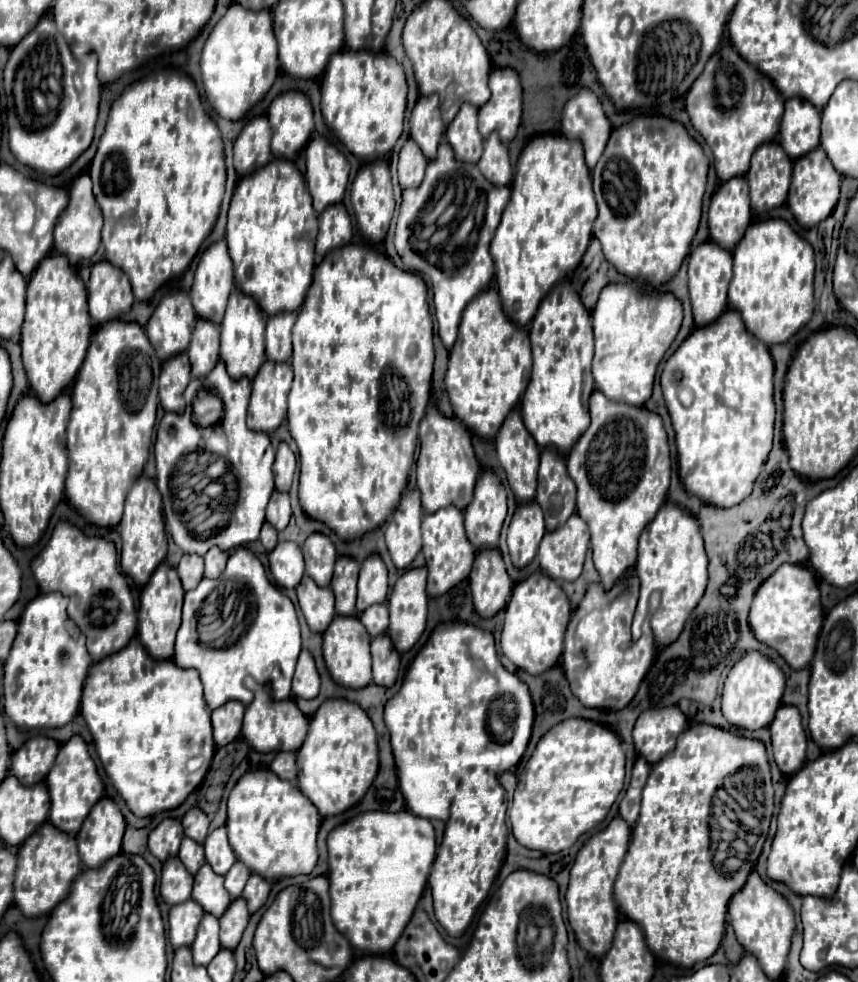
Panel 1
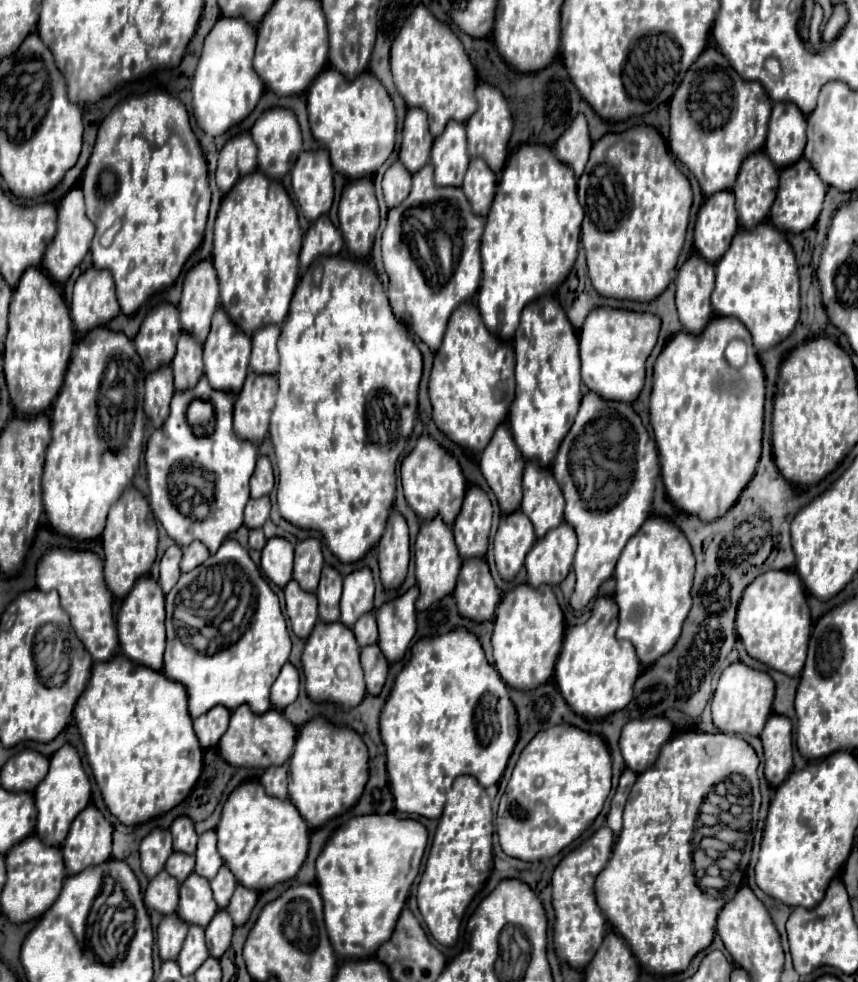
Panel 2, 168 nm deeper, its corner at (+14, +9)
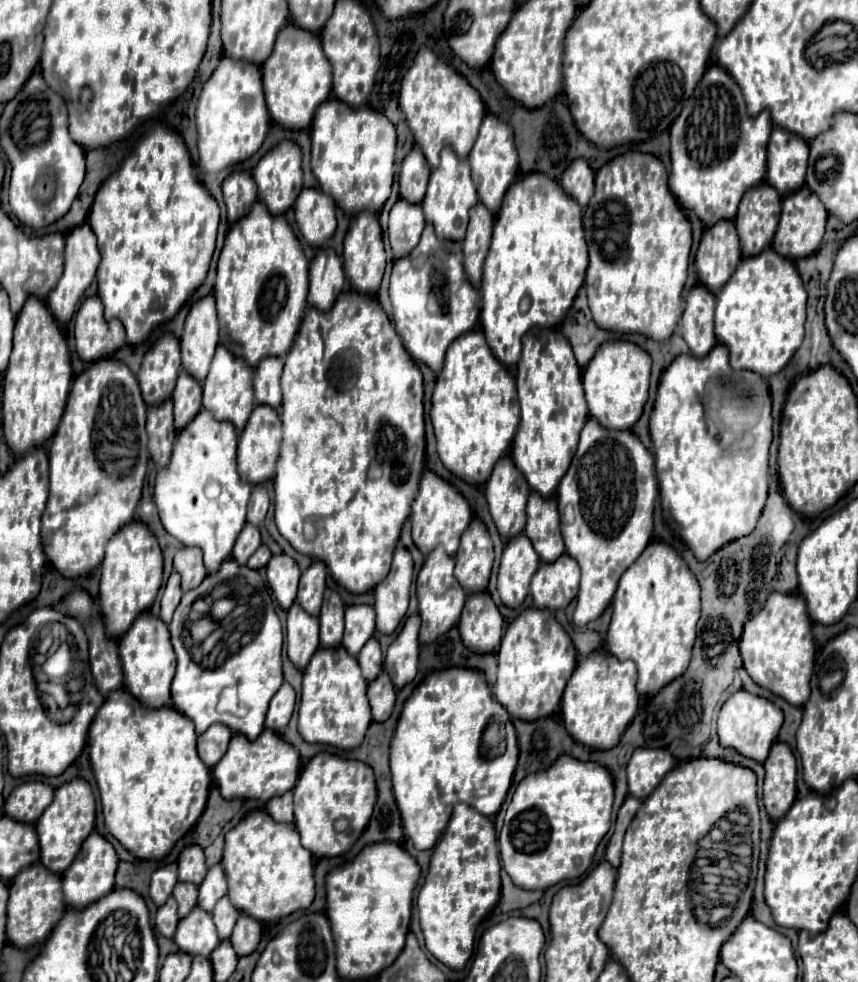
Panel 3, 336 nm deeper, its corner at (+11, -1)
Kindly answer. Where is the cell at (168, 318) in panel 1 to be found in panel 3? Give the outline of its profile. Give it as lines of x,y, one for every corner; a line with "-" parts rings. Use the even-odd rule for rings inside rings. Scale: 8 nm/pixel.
165,334
145,354
141,370
137,374
147,408
159,406
171,398
179,370
181,370
179,340
173,334

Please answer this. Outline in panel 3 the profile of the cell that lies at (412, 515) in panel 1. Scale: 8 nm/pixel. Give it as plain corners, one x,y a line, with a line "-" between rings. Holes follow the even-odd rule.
399,546
393,556
391,572
375,588
375,626
381,634
393,634
401,624
409,606
413,560
411,554

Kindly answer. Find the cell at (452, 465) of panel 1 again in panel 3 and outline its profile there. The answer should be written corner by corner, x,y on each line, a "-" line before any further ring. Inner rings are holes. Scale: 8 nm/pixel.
433,472
423,474
421,484
419,484
419,494
413,502
413,512
411,512
413,542
423,556
427,556
437,546
443,546
449,556
455,556
457,548
459,548
461,534
471,524
471,518
473,518
473,512
469,508
467,500
449,482
435,476

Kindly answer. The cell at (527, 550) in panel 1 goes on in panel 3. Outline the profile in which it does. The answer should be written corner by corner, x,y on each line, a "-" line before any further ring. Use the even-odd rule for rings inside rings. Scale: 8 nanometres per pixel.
525,534
513,538
501,556
497,574
497,590
507,608
519,608
529,592
529,582
539,568
539,554

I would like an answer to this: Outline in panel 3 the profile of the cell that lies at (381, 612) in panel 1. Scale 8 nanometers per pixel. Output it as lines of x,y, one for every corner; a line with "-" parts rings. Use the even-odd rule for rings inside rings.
371,638
371,640
363,646
357,662
359,662
359,666
361,666
361,670
363,670
363,678
365,678
367,682
373,682
373,680
381,674
381,670
383,670
383,654
381,654
379,642
377,642
375,638

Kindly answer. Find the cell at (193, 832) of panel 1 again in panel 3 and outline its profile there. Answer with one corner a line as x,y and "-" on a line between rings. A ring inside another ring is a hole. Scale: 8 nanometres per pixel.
187,846
179,856
179,880
199,886
205,880
205,874
207,864
203,850
199,846

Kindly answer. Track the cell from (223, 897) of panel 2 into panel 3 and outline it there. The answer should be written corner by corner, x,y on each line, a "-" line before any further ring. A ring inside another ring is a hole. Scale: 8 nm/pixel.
221,898
213,910
213,922
217,926
217,934
221,940
229,940
233,926
239,918
239,912
233,908
229,898

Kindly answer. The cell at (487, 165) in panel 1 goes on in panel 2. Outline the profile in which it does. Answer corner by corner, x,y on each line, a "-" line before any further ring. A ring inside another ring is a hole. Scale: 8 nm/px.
482,156
470,160
462,188
472,202
472,210
486,216
492,196
496,194
496,174
488,168
488,162

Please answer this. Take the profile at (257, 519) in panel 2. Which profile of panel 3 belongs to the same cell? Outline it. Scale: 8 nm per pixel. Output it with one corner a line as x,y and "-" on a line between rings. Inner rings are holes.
245,524
243,532
239,534
237,542
235,542
235,548
233,548
233,560
239,564
239,566
245,566
249,556
261,546
261,534
259,534
259,528
251,526
251,524

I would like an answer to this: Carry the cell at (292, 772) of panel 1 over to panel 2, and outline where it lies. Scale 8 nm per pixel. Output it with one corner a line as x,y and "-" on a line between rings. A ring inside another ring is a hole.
270,766
266,768
266,772
260,778
260,784
266,788
266,792
270,796
280,796
280,798
288,798
286,792
286,774
288,774
288,766

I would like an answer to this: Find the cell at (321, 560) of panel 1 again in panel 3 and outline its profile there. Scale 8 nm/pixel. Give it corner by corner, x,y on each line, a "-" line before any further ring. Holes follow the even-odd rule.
313,562
301,574
297,604
305,612
309,612
311,616
319,616
321,602
323,602
323,592
325,592
325,578
327,578
327,568
325,568
323,562

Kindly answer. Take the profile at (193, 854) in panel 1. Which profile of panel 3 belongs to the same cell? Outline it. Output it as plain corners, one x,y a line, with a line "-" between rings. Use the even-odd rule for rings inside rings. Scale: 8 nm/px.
179,882
173,890
173,898
179,904
179,918
185,918
197,904
197,886
191,886
187,882

